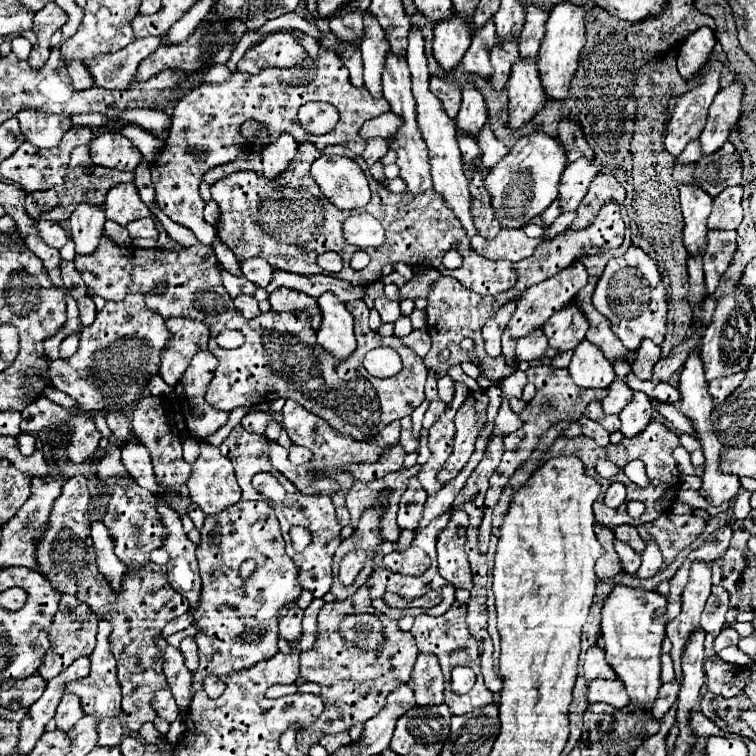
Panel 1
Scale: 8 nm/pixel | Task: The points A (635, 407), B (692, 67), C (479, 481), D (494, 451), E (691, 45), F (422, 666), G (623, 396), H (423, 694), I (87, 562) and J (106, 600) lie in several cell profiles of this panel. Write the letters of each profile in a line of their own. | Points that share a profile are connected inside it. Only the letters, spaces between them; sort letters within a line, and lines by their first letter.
A
B E
C D
F H
G
I J

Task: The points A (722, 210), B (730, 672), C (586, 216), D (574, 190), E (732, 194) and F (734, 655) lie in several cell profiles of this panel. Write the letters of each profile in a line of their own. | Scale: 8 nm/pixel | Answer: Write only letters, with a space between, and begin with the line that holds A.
A E
B
C
D
F

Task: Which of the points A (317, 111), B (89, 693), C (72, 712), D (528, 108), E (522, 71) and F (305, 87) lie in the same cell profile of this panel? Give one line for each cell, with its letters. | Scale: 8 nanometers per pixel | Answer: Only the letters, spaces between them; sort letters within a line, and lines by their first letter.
A
B
C
D E
F

